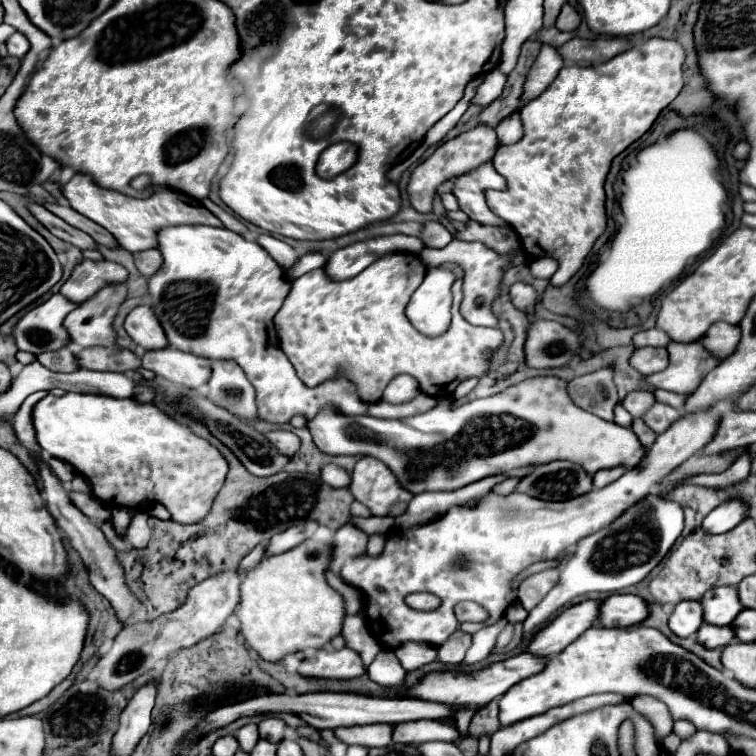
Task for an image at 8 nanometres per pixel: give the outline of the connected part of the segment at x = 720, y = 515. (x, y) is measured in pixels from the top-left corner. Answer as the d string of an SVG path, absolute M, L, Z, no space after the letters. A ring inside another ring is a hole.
M730 499L728 503L722 503L712 513L708 513L702 527L712 535L726 533L734 529L738 523L742 523L746 519L746 513L748 513L748 507L744 507L744 503L740 503L738 499Z

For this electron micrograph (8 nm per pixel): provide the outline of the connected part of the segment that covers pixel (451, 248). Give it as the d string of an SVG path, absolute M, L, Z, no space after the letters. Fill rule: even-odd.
M454 239L450 245L442 249L424 247L420 257L427 267L438 267L446 261L460 265L464 269L464 279L462 279L464 281L462 283L464 299L462 299L462 305L460 305L460 313L472 325L484 325L484 327L496 327L498 325L498 317L492 313L492 303L500 295L500 283L502 283L506 267L514 259L514 253L500 255L500 253L488 249L482 243L464 243L464 241Z

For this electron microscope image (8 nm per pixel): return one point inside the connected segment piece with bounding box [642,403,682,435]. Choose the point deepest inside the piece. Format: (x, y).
(660, 417)

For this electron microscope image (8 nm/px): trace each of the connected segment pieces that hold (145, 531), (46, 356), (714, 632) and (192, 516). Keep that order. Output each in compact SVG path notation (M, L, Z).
M138 513L132 523L128 525L128 529L122 533L122 537L134 547L134 549L144 549L148 545L150 539L150 527L148 527L148 515L146 513Z
M62 347L60 351L44 351L36 357L44 367L48 367L50 371L74 371L76 369L76 361L74 361L74 353L70 353L70 349Z
M704 623L698 629L698 643L702 643L708 649L716 649L716 647L724 647L734 639L734 631L732 627L712 627L710 623Z
M48 393L34 405L32 425L40 449L50 457L70 463L80 475L90 479L92 493L112 507L120 505L140 509L150 503L162 503L174 521L198 523L208 515L228 473L228 463L214 445L194 435L186 425L164 415L154 403L142 405L134 399L114 399L104 395L66 393L56 397Z

